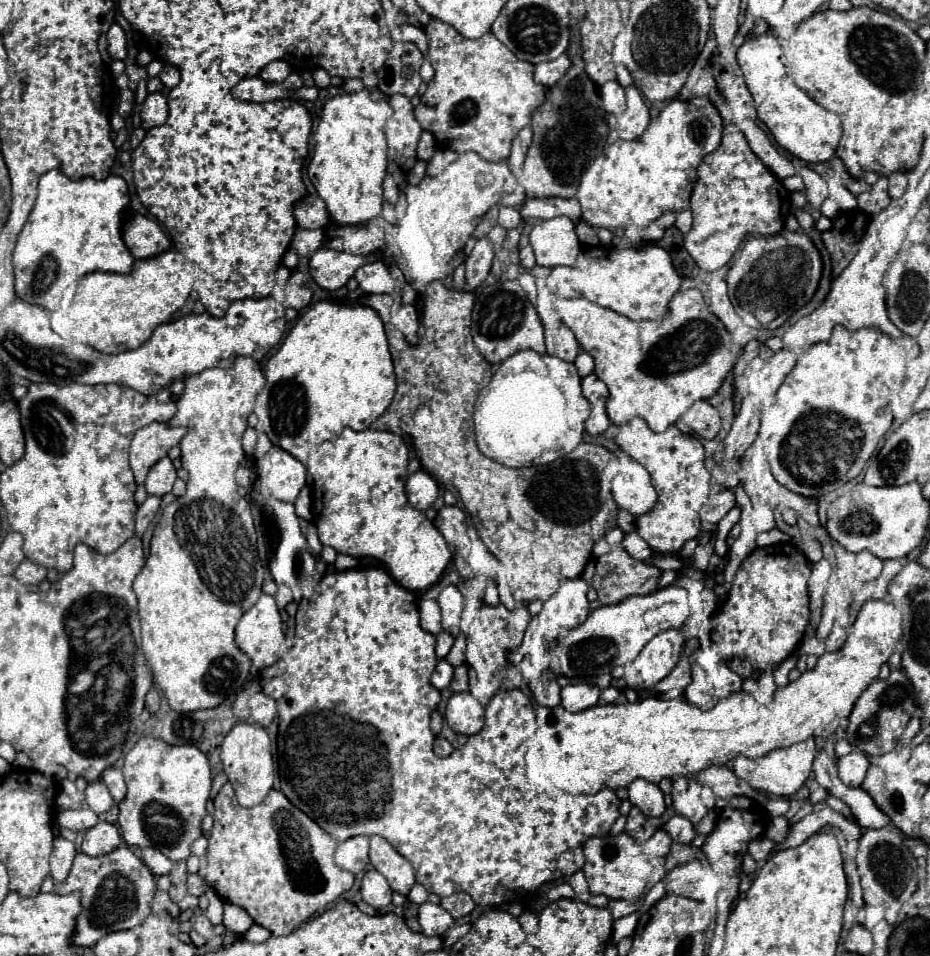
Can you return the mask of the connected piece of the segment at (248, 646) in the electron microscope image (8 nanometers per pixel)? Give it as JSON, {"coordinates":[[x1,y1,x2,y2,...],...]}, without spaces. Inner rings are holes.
{"coordinates":[[262,594,258,598,258,602,238,620,236,644,238,644,238,648,242,652,246,652,250,656,252,664,258,670,264,670,266,666,270,666,270,664,274,664,276,660,282,658,284,644,286,644,286,634,284,634,284,628,282,628,282,618,280,618,280,612,278,612,274,596]]}

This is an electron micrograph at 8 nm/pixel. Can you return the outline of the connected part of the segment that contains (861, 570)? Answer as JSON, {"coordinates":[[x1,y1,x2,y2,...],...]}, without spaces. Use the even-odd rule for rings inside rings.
{"coordinates":[[858,552,854,560,856,560,856,564,854,564,856,576,860,580,874,580,880,574,880,570,882,570,882,560,878,560,870,552]]}

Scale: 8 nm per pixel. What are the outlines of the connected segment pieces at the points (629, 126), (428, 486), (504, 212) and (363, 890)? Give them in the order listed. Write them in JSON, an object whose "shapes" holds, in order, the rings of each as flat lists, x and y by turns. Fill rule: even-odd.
{"shapes":[[[632,86,626,90,626,102,628,102,626,112,618,116,618,136,622,140,638,140,650,126,652,116,638,88]],[[414,472,408,478,408,500,416,510,426,510,434,504,439,495,439,485,428,472]],[[500,204,500,214,498,214,498,222,504,226,504,228,514,228,518,226,520,222,520,214,514,206,506,206,506,204]],[[378,870,366,872,362,886,360,886,360,898,362,898,362,902,366,902,378,910,388,906,392,902,392,888,390,888,386,876,380,874]]]}

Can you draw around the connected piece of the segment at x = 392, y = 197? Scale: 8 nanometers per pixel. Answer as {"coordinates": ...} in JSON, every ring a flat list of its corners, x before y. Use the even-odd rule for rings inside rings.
{"coordinates":[[388,172,386,178,384,178,384,198,386,198,388,202,396,202,398,196,400,196,400,190,398,190,398,186,396,186,396,178,394,178,392,172]]}

